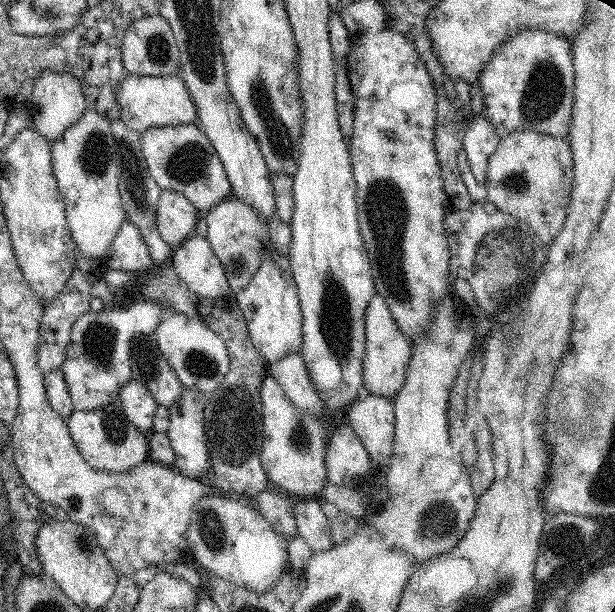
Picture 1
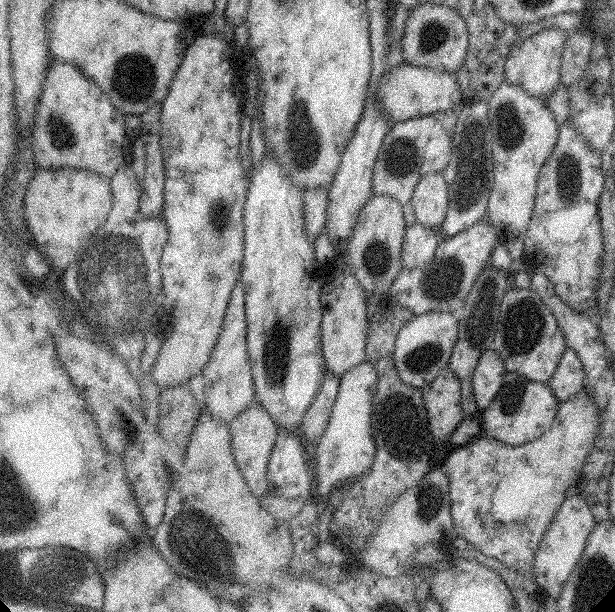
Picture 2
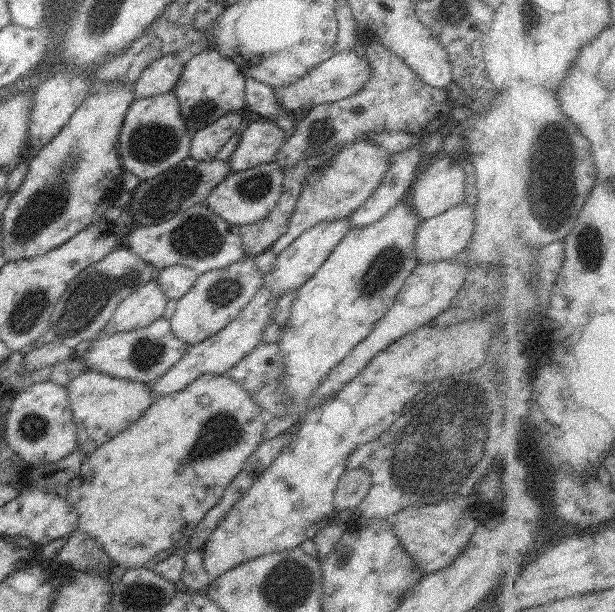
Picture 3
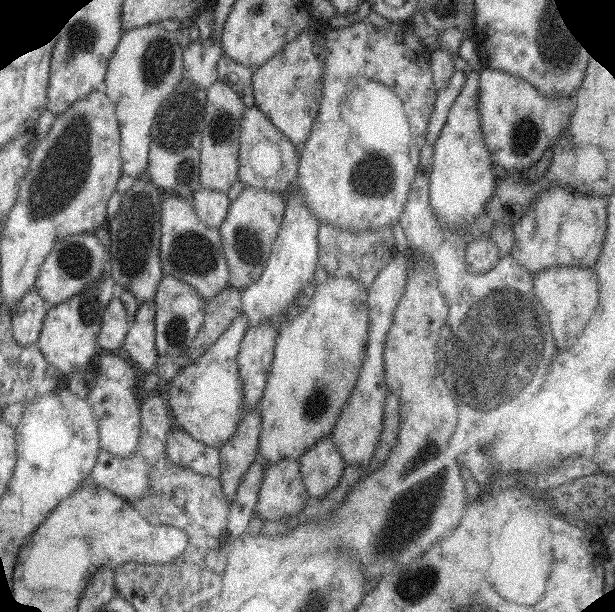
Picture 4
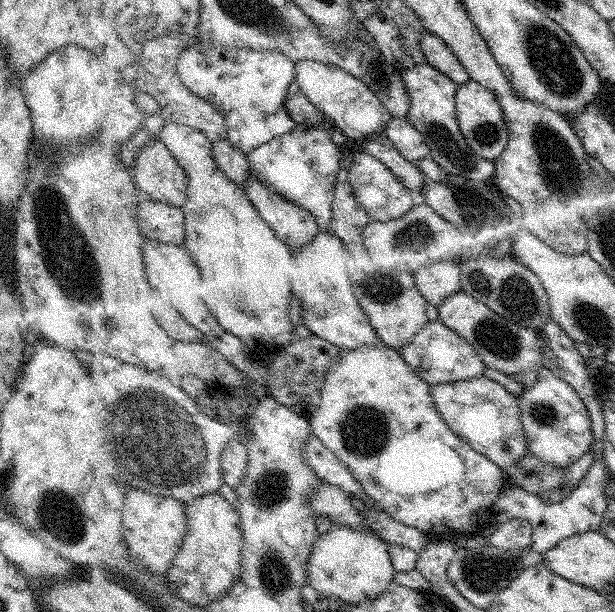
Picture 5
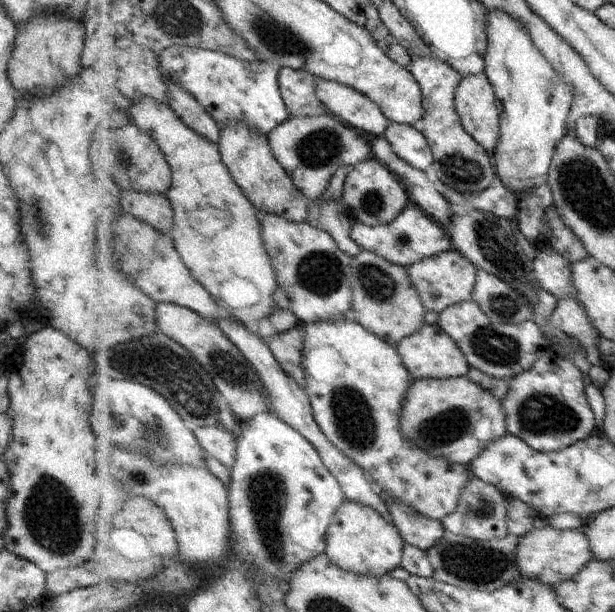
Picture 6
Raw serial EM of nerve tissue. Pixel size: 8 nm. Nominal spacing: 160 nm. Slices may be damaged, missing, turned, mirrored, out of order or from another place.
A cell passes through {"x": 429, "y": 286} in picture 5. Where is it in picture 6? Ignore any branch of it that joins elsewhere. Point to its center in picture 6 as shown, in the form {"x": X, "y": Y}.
{"x": 447, "y": 278}

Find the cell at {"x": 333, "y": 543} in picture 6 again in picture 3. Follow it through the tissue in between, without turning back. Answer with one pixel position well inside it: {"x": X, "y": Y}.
{"x": 275, "y": 600}

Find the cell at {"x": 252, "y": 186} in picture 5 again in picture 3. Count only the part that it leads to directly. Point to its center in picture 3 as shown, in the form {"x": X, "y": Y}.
{"x": 306, "y": 255}

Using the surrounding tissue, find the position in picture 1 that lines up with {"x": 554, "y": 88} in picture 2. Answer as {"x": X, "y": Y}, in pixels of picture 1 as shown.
{"x": 42, "y": 111}

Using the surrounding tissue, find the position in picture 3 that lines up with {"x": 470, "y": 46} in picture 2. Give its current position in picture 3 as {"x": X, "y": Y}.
{"x": 14, "y": 394}

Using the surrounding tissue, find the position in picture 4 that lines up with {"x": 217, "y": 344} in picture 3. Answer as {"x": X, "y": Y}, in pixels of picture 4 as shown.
{"x": 288, "y": 209}

